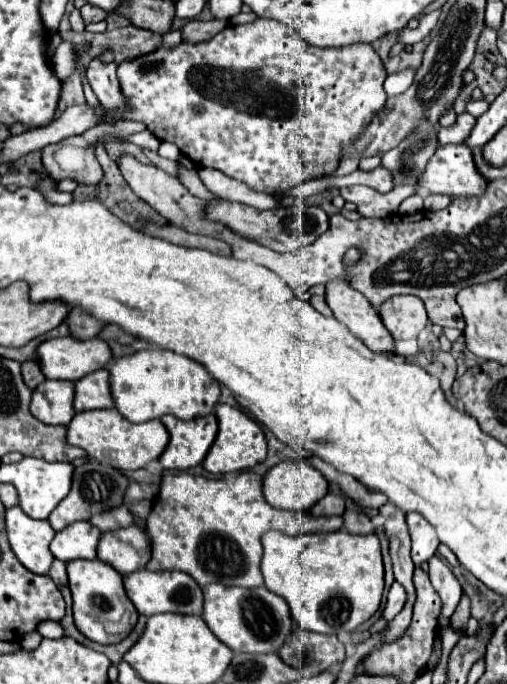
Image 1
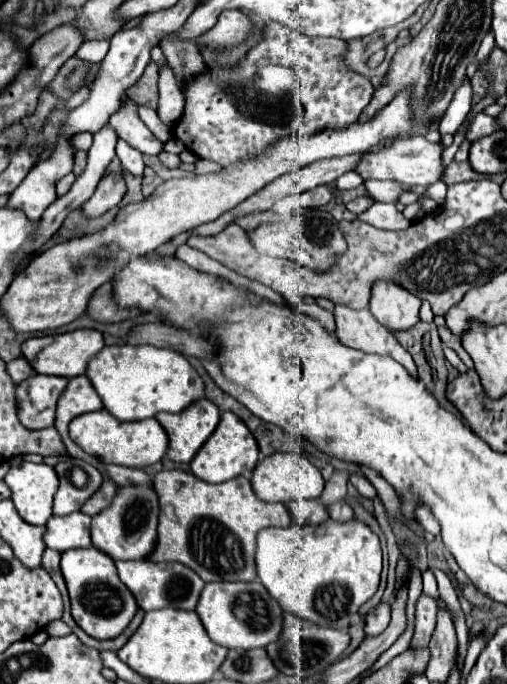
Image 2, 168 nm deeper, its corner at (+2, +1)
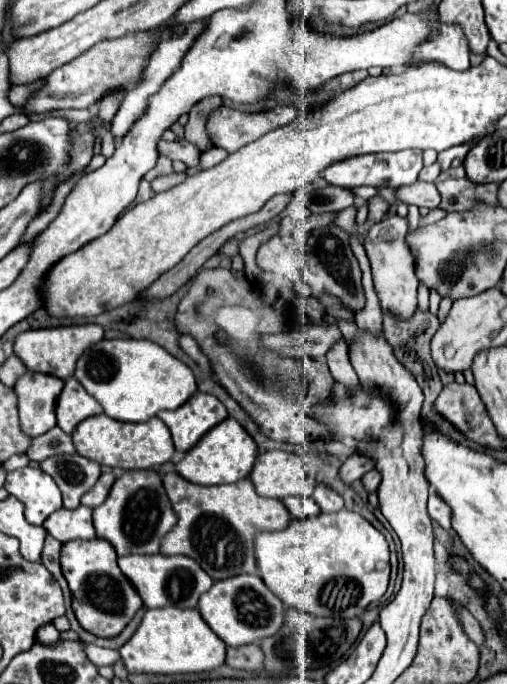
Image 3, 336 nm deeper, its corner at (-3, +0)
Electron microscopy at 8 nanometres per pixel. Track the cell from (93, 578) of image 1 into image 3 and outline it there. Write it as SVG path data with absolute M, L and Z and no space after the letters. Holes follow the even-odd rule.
M94 538L92 542L68 542L62 546L60 564L72 592L74 614L80 626L94 636L118 636L142 608L142 598L136 594L128 578L124 578L124 574L120 572L116 564L116 552L110 542L104 542L100 538Z

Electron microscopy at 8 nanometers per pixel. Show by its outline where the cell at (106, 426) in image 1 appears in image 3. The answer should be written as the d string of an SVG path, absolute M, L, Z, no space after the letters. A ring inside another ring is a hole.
M106 414L86 418L76 426L74 434L74 446L78 454L96 460L98 464L110 466L110 468L126 468L126 470L144 470L152 466L160 466L174 456L174 446L172 446L172 436L168 426L160 422L160 418L150 418L148 422L142 424L126 424L108 418Z

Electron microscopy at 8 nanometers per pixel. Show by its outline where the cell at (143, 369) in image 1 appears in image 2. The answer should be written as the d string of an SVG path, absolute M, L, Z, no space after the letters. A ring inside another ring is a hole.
M105 345L87 363L85 375L99 393L103 409L119 421L141 421L159 411L179 413L205 395L201 377L181 353L153 345Z

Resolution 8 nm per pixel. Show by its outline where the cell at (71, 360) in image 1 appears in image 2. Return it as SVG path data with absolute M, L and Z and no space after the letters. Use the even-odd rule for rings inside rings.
M77 329L69 333L59 335L43 335L43 337L29 337L21 343L23 357L29 361L29 365L35 369L35 373L41 375L59 375L59 377L75 377L85 373L89 359L103 349L103 335L97 329Z

